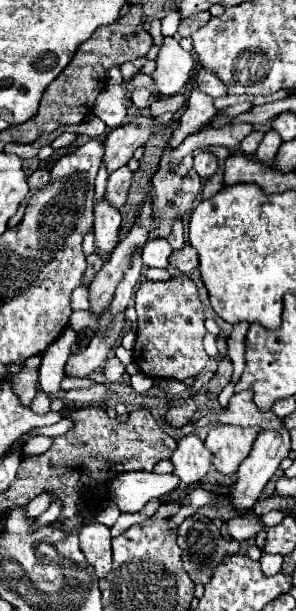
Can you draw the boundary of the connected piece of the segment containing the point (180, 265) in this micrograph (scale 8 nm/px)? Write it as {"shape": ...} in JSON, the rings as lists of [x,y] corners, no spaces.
{"shape":[[[186,243],[182,249],[172,251],[170,265],[176,267],[178,271],[182,271],[182,273],[190,273],[192,269],[198,267],[198,253],[196,253],[196,249],[190,243]]]}

